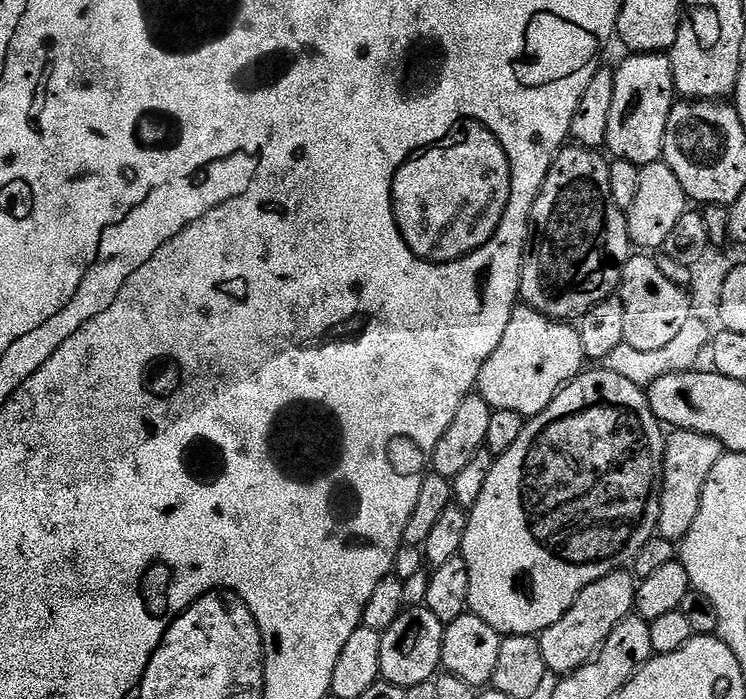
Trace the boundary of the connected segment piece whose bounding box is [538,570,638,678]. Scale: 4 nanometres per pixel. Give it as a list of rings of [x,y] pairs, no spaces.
[[[628,570],[611,572],[606,574],[606,578],[598,578],[598,582],[590,582],[590,586],[586,586],[586,590],[582,590],[582,594],[574,598],[566,614],[562,614],[562,618],[558,618],[554,626],[539,633],[542,658],[553,677],[568,676],[587,664],[600,651],[606,638],[610,638],[614,626],[633,615],[637,583],[636,577]]]

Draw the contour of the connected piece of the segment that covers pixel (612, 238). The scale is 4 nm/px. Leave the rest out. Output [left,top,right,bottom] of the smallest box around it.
[520,146,634,321]

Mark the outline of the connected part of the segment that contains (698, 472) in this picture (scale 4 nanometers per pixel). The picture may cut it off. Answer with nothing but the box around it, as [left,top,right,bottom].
[656,430,725,542]

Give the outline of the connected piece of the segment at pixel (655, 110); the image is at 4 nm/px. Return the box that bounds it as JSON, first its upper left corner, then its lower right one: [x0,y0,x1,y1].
[607,52,677,165]

